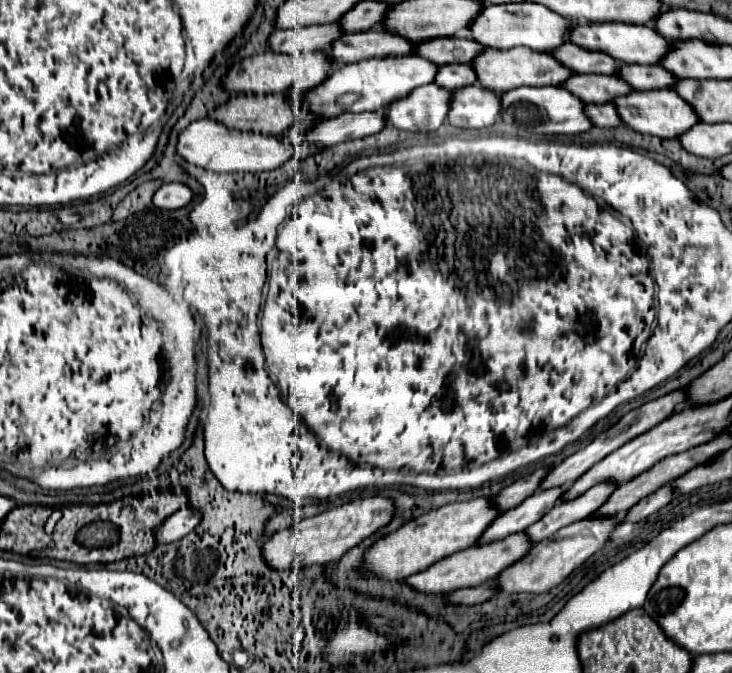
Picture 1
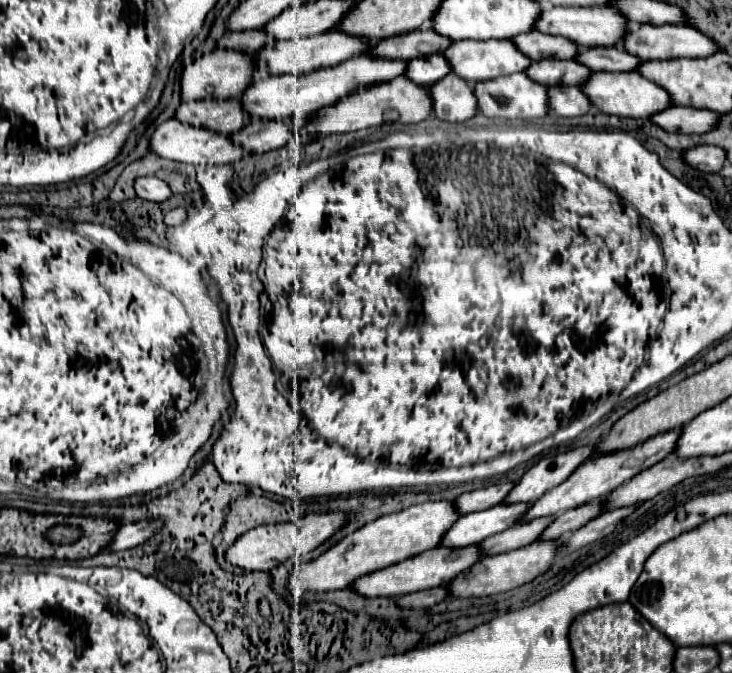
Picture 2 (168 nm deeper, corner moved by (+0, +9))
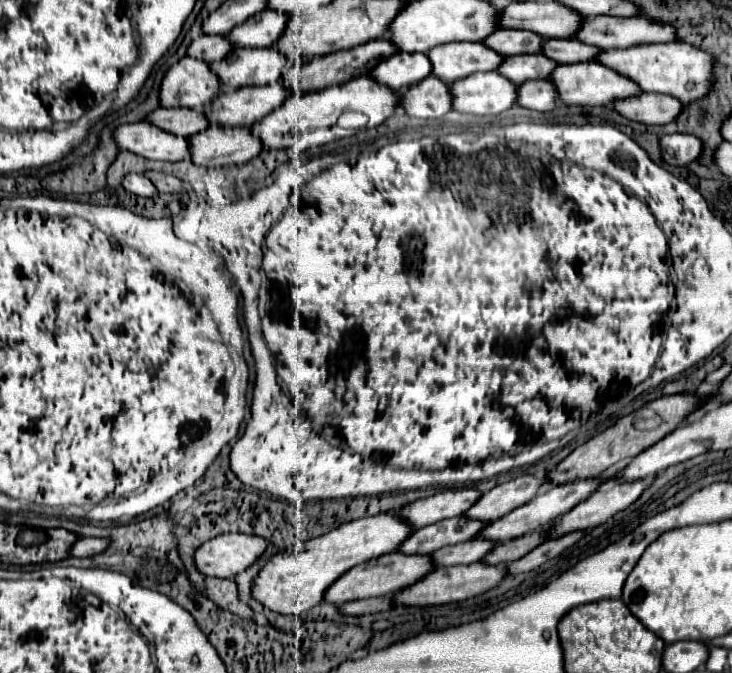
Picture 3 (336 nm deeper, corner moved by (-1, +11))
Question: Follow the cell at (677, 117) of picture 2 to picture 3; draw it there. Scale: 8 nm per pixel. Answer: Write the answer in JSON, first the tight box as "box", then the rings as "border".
{"box":[615,92,683,124],"border":[[[643,92],[641,96],[629,100],[617,100],[615,104],[615,110],[621,116],[643,124],[669,124],[671,120],[677,120],[681,108],[683,104],[679,100],[673,100],[673,96],[649,92]]]}

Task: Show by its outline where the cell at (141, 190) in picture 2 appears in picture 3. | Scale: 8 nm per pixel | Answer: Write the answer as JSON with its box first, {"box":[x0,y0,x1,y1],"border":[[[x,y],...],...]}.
{"box":[123,174,157,198],"border":[[[127,174],[127,176],[123,178],[123,186],[125,186],[125,190],[129,190],[131,194],[143,196],[143,198],[149,198],[149,196],[153,196],[153,194],[157,192],[155,184],[153,184],[147,176],[143,176],[143,174]]]}

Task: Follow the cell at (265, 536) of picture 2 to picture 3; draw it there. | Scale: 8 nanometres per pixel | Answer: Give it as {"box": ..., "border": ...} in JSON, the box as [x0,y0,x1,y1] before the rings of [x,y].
{"box":[195,534,269,578],"border":[[[223,534],[195,552],[197,568],[207,576],[233,578],[247,570],[269,550],[269,540],[249,534]]]}

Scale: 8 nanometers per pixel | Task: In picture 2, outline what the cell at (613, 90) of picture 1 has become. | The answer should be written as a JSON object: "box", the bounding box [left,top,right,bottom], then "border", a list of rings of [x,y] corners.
{"box":[524,60,590,86],"border":[[[538,60],[532,62],[524,74],[532,78],[534,82],[542,86],[556,86],[556,84],[566,84],[566,86],[580,86],[586,82],[590,70],[586,66],[576,64],[574,60]]]}

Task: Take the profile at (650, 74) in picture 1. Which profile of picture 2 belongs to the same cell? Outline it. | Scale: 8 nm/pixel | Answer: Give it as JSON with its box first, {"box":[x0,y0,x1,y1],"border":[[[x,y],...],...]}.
{"box":[574,46,640,72],"border":[[[578,46],[578,54],[574,60],[588,66],[590,70],[606,72],[630,72],[640,64],[640,58],[628,54],[620,46],[594,46],[594,48]]]}

